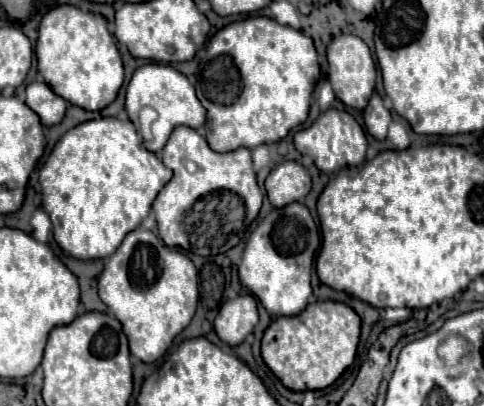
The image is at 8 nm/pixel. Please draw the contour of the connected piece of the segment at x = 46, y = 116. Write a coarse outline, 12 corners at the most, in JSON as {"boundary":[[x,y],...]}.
{"boundary":[[44,81],[26,87],[26,105],[46,127],[60,123],[66,101]]}

